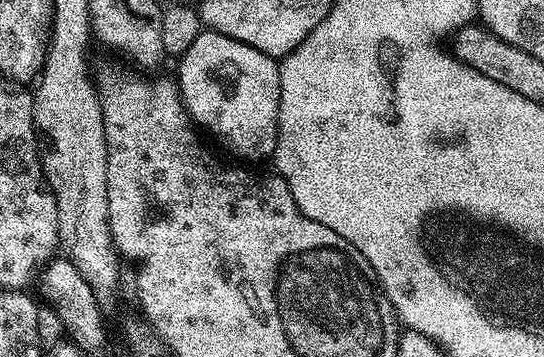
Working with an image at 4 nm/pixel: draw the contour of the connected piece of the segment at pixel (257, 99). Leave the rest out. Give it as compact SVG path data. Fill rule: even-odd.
M203 30L196 41L178 57L178 93L187 108L187 115L204 133L212 132L229 151L243 160L263 160L274 157L279 133L279 99L281 98L281 68L276 57L261 54L245 42L237 42L220 32Z

